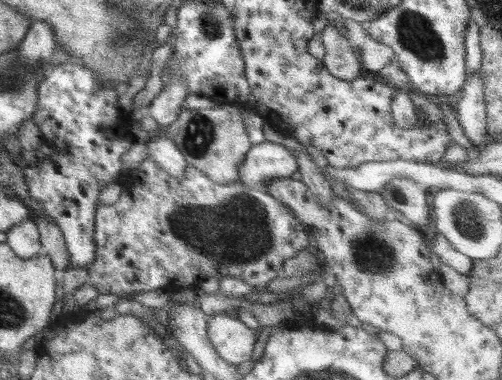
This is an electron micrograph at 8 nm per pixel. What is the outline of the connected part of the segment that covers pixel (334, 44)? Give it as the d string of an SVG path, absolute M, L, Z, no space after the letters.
M339 25L326 26L318 37L325 50L321 61L330 75L343 80L353 80L361 76L359 52L348 42Z

